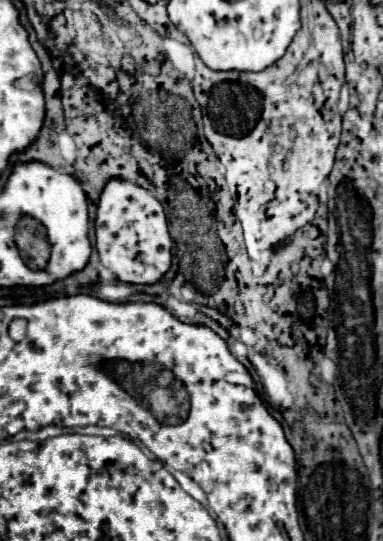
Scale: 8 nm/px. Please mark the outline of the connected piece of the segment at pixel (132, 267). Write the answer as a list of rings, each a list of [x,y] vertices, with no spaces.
[[[119,176],[109,178],[107,184],[103,186],[103,192],[101,192],[99,202],[97,202],[95,246],[97,246],[97,252],[99,252],[103,266],[109,268],[117,276],[117,280],[133,282],[133,284],[157,282],[171,268],[171,246],[173,246],[161,202],[149,190],[141,188],[139,184],[135,184],[131,180],[123,180]]]

